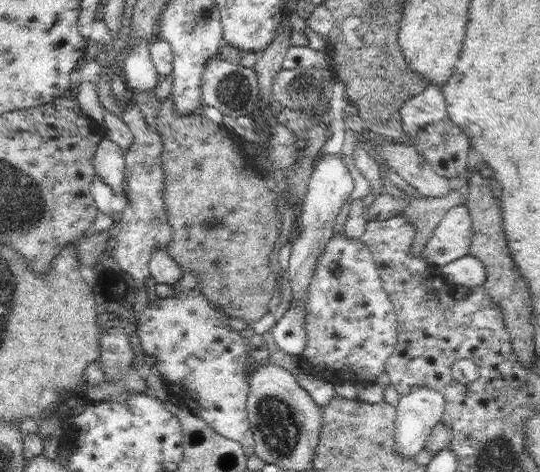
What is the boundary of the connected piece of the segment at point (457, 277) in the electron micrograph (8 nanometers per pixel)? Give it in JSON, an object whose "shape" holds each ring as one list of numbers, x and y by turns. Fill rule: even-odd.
{"shape":[[471,254,464,255,443,266,440,273,449,287,464,285,469,289,485,283,485,265]]}

